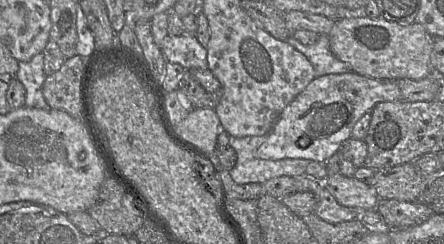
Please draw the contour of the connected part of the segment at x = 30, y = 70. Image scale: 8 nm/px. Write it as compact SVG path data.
M42 53L34 55L28 62L19 62L16 79L26 90L25 106L30 108L49 108L43 93L42 86L46 79L44 72L44 56Z

